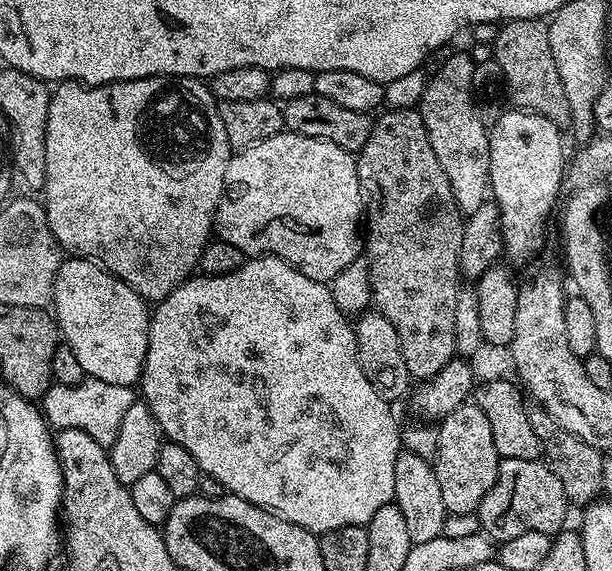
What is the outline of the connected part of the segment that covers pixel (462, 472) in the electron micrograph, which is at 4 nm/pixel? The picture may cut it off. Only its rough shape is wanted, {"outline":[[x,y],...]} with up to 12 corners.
{"outline":[[478,404],[438,422],[434,459],[448,513],[474,513],[499,474]]}

